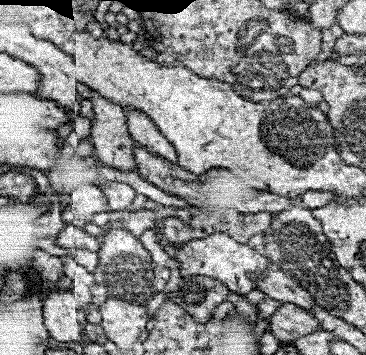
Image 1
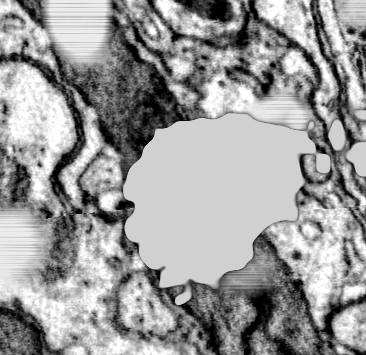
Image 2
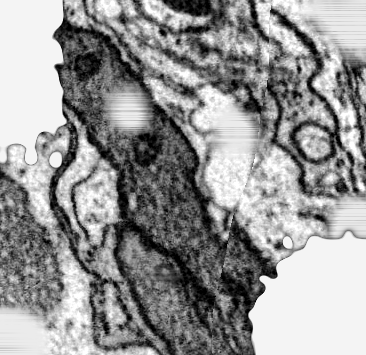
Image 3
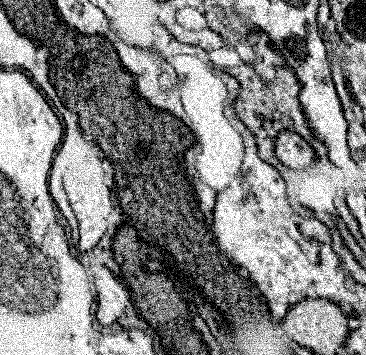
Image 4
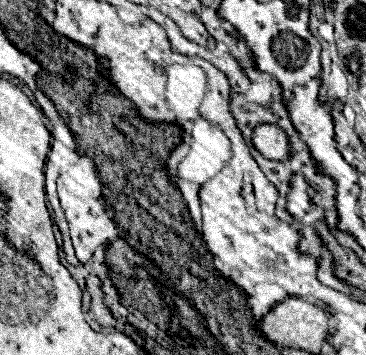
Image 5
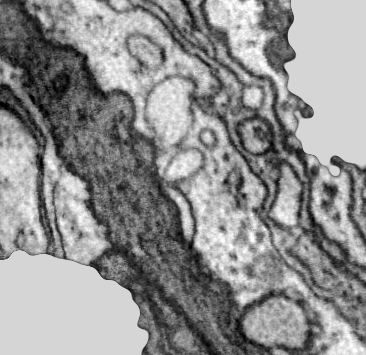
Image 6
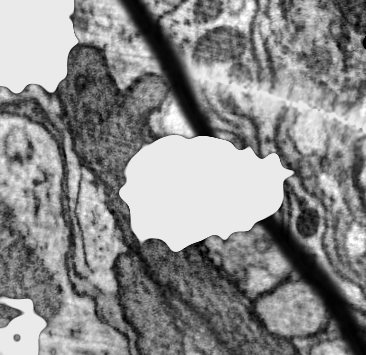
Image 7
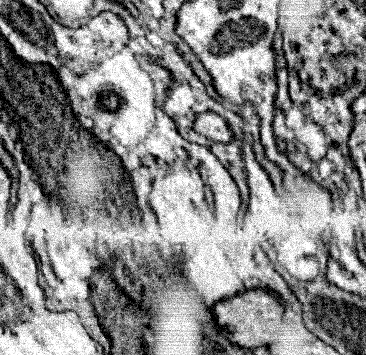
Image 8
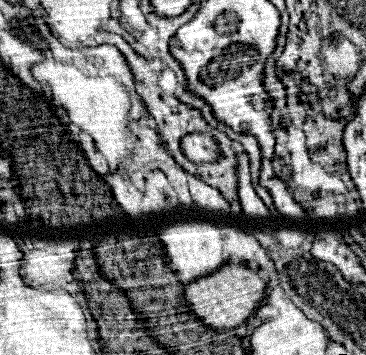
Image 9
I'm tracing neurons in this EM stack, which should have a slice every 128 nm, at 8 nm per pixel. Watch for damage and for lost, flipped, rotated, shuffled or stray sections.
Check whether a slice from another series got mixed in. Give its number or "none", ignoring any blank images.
1

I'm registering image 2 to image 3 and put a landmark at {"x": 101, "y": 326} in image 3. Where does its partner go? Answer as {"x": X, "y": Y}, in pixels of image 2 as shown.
{"x": 115, "y": 311}

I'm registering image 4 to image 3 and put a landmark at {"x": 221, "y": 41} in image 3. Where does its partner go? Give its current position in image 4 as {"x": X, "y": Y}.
{"x": 224, "y": 27}

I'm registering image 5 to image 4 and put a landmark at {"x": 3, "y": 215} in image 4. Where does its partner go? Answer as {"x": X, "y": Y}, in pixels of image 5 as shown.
{"x": 3, "y": 215}

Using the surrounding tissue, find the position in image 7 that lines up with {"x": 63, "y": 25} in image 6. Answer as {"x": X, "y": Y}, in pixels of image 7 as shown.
{"x": 95, "y": 13}

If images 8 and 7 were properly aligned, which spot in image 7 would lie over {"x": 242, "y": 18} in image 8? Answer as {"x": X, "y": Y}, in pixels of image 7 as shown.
{"x": 208, "y": 34}

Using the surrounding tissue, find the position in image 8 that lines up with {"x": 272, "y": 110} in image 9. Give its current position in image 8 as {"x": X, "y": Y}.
{"x": 265, "y": 89}

